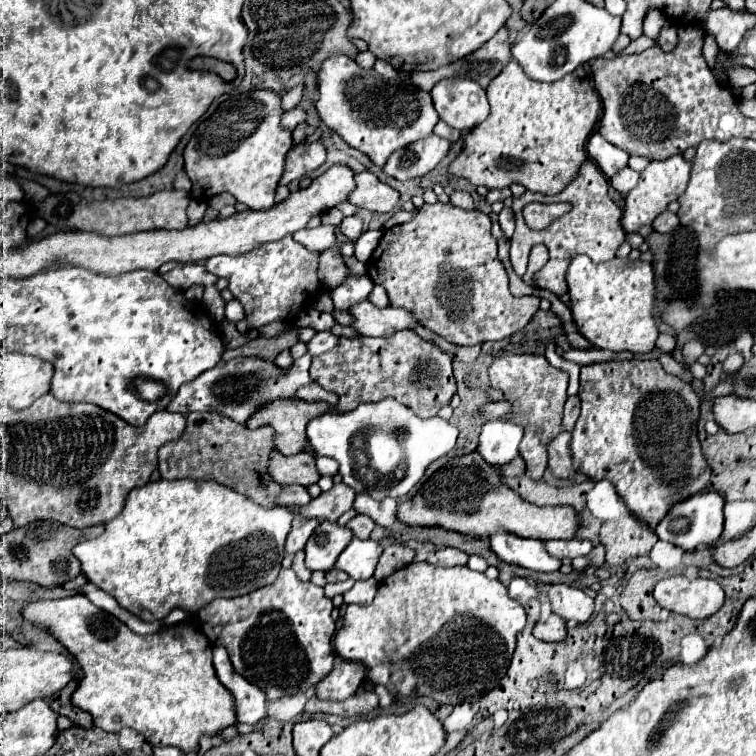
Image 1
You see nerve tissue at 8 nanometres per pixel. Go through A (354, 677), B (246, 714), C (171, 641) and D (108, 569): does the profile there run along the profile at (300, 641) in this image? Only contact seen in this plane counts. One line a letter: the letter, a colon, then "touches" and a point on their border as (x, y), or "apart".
A: touches (327, 673)
B: touches (239, 673)
C: touches (204, 633)
D: touches (241, 595)

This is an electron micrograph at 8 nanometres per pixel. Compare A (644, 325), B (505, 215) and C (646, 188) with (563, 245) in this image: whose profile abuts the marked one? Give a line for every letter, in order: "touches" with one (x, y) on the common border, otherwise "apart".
A: touches (589, 258)
B: touches (514, 222)
C: touches (621, 223)

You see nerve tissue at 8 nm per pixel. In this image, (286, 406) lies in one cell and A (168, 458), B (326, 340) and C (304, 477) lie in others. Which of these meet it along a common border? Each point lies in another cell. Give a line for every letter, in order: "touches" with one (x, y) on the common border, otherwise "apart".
A: touches (262, 426)
B: apart
C: touches (290, 454)

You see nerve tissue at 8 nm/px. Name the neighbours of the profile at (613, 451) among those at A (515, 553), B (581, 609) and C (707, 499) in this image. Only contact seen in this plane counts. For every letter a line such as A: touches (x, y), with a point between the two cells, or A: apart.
A: apart
B: apart
C: touches (678, 502)

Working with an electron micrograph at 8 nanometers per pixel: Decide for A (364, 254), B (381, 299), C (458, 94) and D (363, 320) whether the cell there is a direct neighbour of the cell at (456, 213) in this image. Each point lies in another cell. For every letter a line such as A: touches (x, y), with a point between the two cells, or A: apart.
A: touches (376, 246)
B: touches (385, 291)
C: apart
D: touches (406, 311)

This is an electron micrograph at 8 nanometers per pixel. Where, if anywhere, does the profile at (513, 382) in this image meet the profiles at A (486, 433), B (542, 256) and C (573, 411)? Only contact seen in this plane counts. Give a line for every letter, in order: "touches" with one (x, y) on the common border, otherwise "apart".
A: touches (522, 436)
B: apart
C: touches (562, 414)

